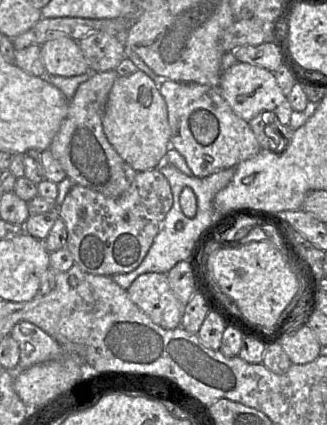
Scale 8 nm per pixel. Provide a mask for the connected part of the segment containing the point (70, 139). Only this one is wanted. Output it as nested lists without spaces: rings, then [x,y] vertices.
[[[115,70],[93,73],[87,81],[79,85],[68,102],[67,114],[49,147],[67,177],[75,185],[84,186],[112,198],[123,195],[137,174],[109,143],[103,130],[108,95],[118,77]]]

